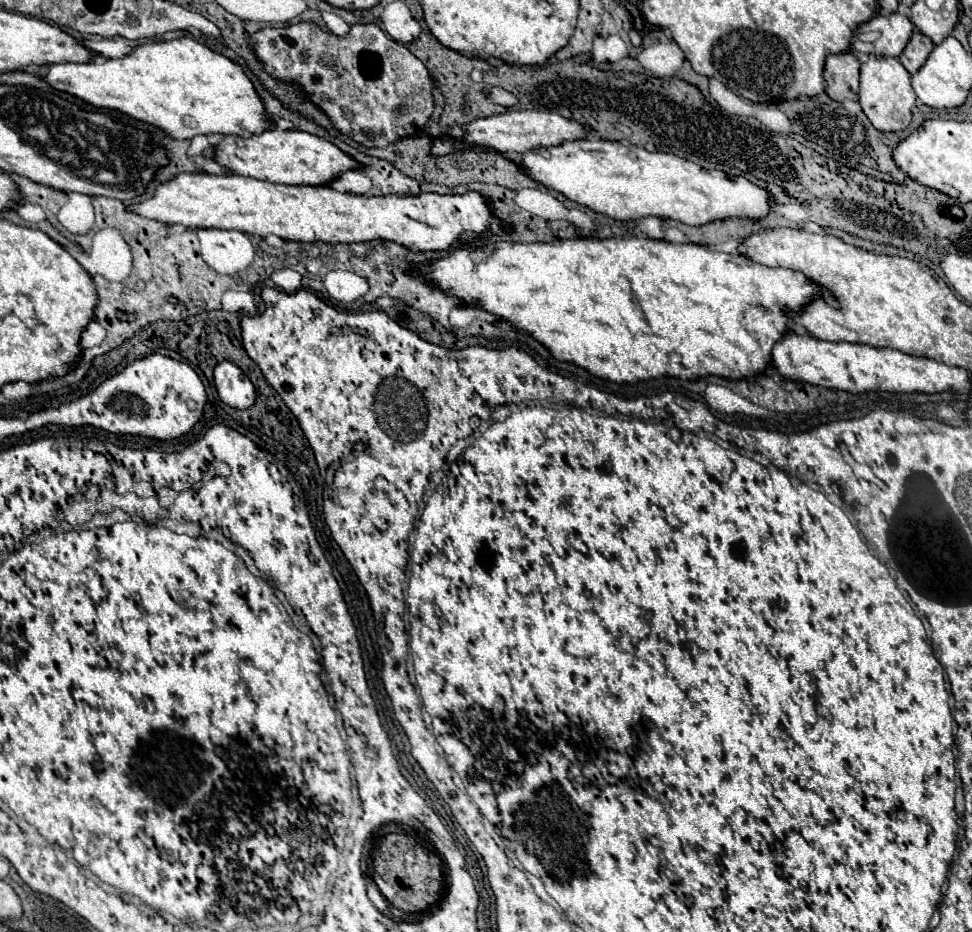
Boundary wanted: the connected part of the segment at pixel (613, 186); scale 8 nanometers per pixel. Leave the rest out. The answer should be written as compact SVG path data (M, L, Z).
M586 138L552 148L536 148L524 154L520 164L534 180L548 188L622 222L646 216L664 216L690 226L726 218L760 220L766 218L774 206L772 194L766 188L742 176L732 178L722 170L706 170L676 154L648 152L646 148L612 140Z

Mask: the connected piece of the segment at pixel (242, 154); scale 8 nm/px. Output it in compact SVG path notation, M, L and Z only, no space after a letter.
M266 130L250 138L226 136L226 140L218 144L216 162L240 176L250 176L276 184L310 184L310 186L328 186L344 172L356 170L360 166L358 160L342 152L332 142L302 130Z

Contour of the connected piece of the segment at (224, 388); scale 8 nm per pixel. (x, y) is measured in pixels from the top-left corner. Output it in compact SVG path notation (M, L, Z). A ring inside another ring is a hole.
M224 360L214 368L214 386L220 400L232 408L244 410L256 402L254 384L234 362Z

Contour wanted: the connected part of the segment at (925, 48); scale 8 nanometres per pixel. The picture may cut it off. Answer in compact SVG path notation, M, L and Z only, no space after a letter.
M914 30L912 36L910 36L908 46L906 46L904 52L900 54L900 62L904 64L904 68L906 68L910 74L914 74L914 72L926 62L928 54L932 52L932 48L934 48L934 42L932 42L926 34Z

